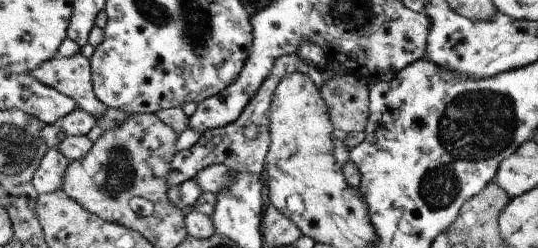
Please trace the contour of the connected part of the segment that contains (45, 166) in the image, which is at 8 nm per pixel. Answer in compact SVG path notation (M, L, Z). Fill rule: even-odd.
M57 147L47 150L32 179L39 195L54 192L62 187L69 164L70 161Z

